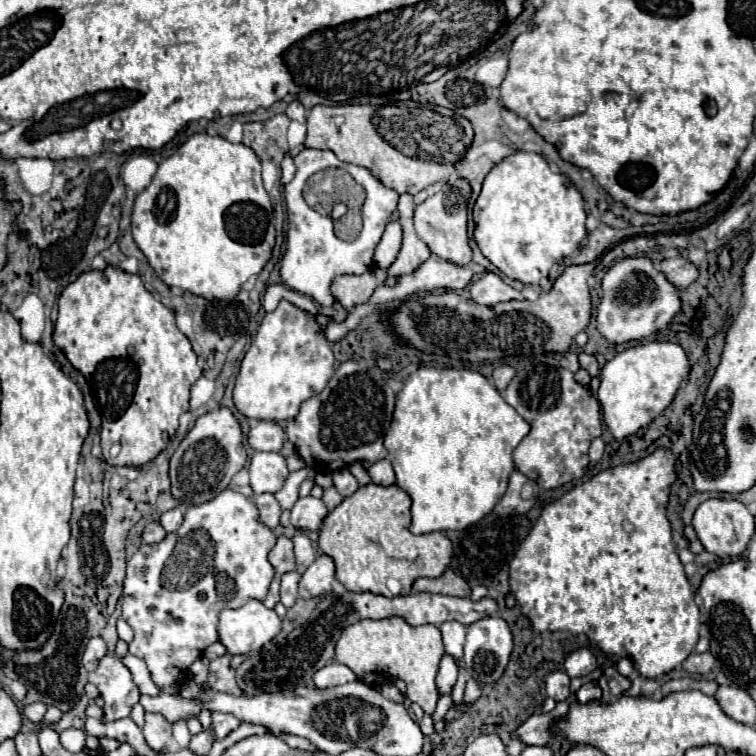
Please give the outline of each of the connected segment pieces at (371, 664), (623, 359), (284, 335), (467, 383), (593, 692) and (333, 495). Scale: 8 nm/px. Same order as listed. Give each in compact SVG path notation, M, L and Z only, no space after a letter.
M401 616L381 620L367 618L341 630L341 638L335 646L335 662L349 666L357 678L369 686L373 686L373 678L381 674L391 680L401 678L407 684L407 698L419 704L425 714L433 714L440 697L437 686L433 684L443 652L441 632L433 624L409 626Z
M649 342L627 348L609 360L601 370L597 398L603 406L603 420L617 440L623 440L661 416L673 402L681 382L689 376L687 352L675 342Z
M281 300L277 310L265 314L257 336L243 356L235 378L233 402L239 414L253 420L293 420L301 402L319 394L333 376L333 352L315 316Z
M418 368L397 394L391 426L385 434L385 448L393 464L397 484L411 500L413 534L465 530L487 516L505 494L509 474L515 470L511 452L529 434L529 424L501 398L497 388L479 372L455 368Z
M589 682L589 684L583 684L583 686L575 692L575 696L577 696L577 700L579 700L581 704L587 704L587 702L591 702L591 700L599 700L599 698L601 698L601 688L599 688L597 682Z
M331 486L331 488L325 488L325 490L323 490L323 498L321 498L321 500L323 500L323 504L325 504L329 510L333 510L343 498L341 498L341 494L337 492L337 488Z

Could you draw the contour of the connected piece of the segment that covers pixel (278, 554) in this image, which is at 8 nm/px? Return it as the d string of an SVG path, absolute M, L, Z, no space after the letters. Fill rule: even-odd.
M279 536L277 544L269 552L269 562L275 568L277 576L283 576L285 572L295 570L295 558L293 558L293 544L287 536Z

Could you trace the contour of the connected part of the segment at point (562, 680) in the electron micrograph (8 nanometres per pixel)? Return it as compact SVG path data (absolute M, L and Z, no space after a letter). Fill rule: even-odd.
M551 672L545 680L545 690L547 690L547 696L553 698L555 702L563 702L571 696L571 690L569 690L569 676L565 672Z

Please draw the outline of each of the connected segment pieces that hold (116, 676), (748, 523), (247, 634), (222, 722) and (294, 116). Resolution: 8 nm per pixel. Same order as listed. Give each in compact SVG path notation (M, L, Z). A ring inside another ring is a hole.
M107 654L101 658L95 670L95 684L103 698L103 716L101 722L109 724L119 718L129 716L129 710L139 702L139 688L131 678L129 668L115 656Z
M711 498L703 504L699 504L691 524L697 532L697 538L705 546L705 550L711 554L717 554L719 558L739 556L755 532L755 520L749 514L747 506L737 502L737 500L723 500L723 498Z
M249 600L241 608L225 608L219 614L219 642L229 654L257 652L281 630L281 618L259 600Z
M213 712L211 716L213 716L213 734L215 734L215 738L225 738L231 730L235 730L241 724L233 714Z
M291 102L289 106L287 106L287 112L285 112L291 120L299 120L299 122L305 122L305 108L303 108L303 104L301 102Z

